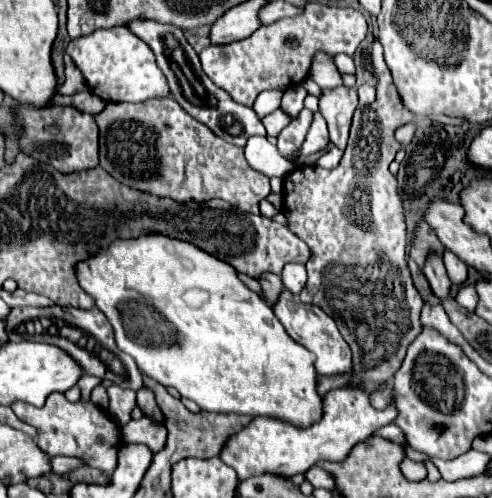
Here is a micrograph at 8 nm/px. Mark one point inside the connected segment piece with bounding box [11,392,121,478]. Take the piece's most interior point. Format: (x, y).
(80, 429)

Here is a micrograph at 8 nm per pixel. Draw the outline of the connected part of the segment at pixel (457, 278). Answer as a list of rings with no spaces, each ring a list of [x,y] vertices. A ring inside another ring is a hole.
[[[447,252],[445,256],[443,256],[443,260],[445,260],[445,268],[447,268],[447,276],[449,276],[449,280],[453,282],[453,284],[463,284],[465,280],[467,280],[467,264],[463,262],[463,260],[459,260],[453,252]]]

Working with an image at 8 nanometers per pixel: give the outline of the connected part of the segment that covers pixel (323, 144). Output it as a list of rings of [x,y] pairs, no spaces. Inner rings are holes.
[[[315,112],[315,118],[313,118],[313,124],[309,128],[309,134],[301,146],[301,150],[295,159],[290,159],[290,162],[296,163],[299,157],[309,156],[309,154],[315,154],[315,152],[321,152],[325,150],[329,144],[329,136],[327,136],[327,124],[325,124],[325,118]]]

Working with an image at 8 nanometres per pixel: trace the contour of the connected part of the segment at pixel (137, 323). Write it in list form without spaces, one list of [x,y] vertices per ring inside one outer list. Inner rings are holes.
[[[153,234],[153,236],[143,236],[139,240],[115,240],[107,250],[99,252],[95,258],[89,258],[89,260],[77,264],[77,276],[79,276],[81,288],[89,296],[93,296],[97,308],[109,318],[109,322],[115,330],[115,342],[117,342],[119,350],[127,352],[137,362],[139,370],[145,372],[149,378],[153,378],[155,382],[159,382],[163,386],[177,388],[181,396],[197,402],[201,410],[235,412],[235,414],[247,414],[247,416],[267,416],[267,418],[283,420],[295,428],[309,428],[311,424],[321,420],[323,398],[317,392],[317,372],[315,372],[315,364],[313,364],[313,354],[307,348],[303,348],[301,344],[291,340],[291,336],[285,332],[285,326],[273,314],[271,306],[267,306],[259,294],[251,292],[241,280],[237,280],[237,274],[229,264],[209,256],[207,252],[201,252],[199,248],[193,248],[193,244],[185,244],[181,240]],[[221,296],[237,296],[237,302],[221,300]]]

